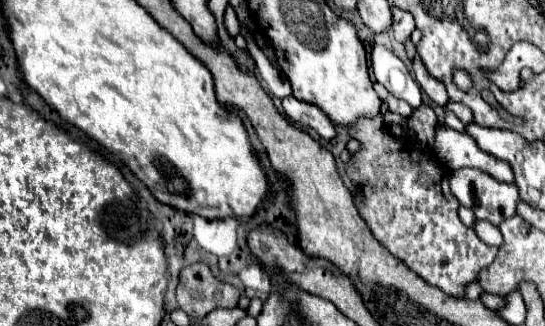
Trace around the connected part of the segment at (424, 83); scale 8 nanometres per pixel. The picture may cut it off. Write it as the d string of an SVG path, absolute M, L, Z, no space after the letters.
M419 56L413 58L413 72L415 72L415 78L417 78L419 86L425 90L425 94L427 94L435 104L445 106L447 100L449 100L449 96L447 96L447 92L445 92L445 86L443 86L441 82L437 82L437 80L431 80L431 76L425 72L425 66L423 66L423 62L421 62Z

